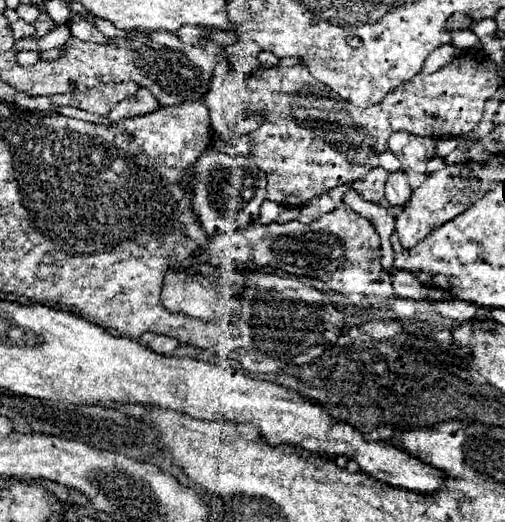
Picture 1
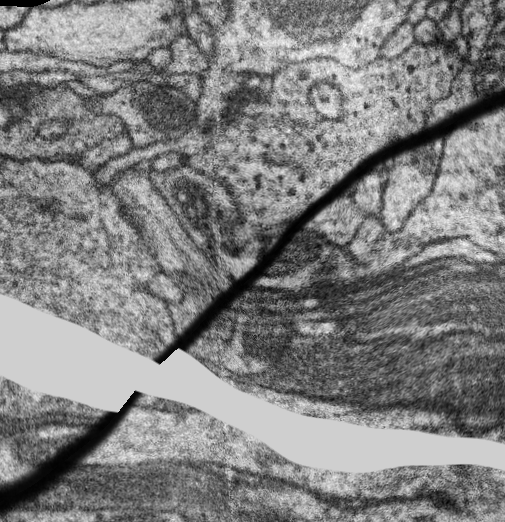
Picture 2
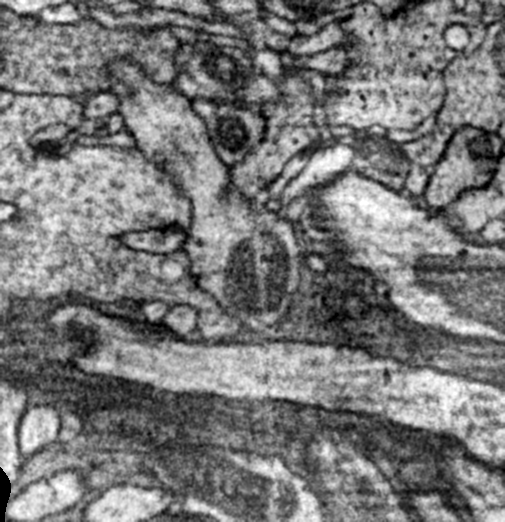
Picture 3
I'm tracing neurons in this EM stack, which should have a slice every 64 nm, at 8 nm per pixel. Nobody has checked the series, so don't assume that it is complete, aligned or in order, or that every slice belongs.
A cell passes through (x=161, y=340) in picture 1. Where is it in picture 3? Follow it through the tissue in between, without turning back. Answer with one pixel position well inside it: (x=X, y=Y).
(x=181, y=322)

